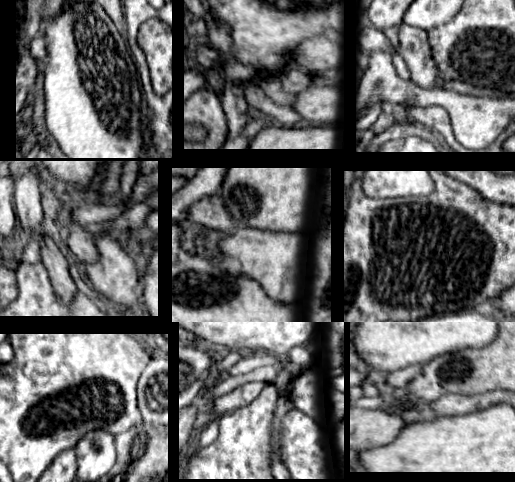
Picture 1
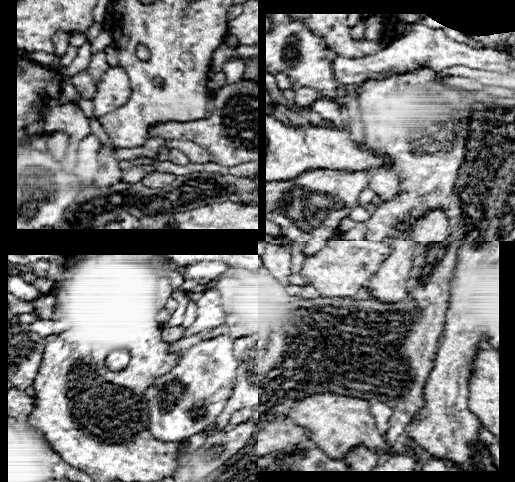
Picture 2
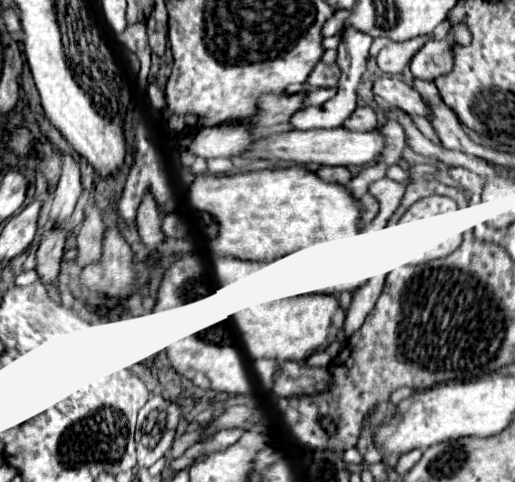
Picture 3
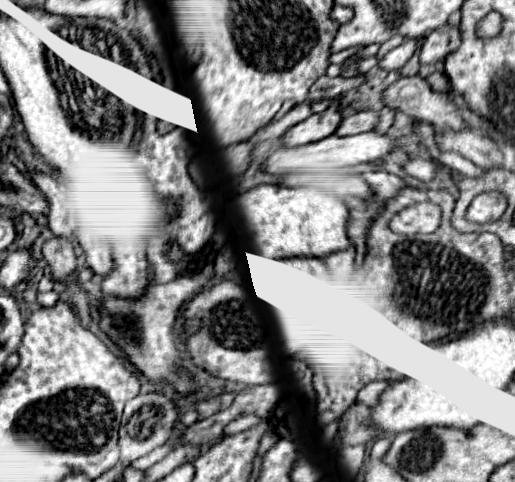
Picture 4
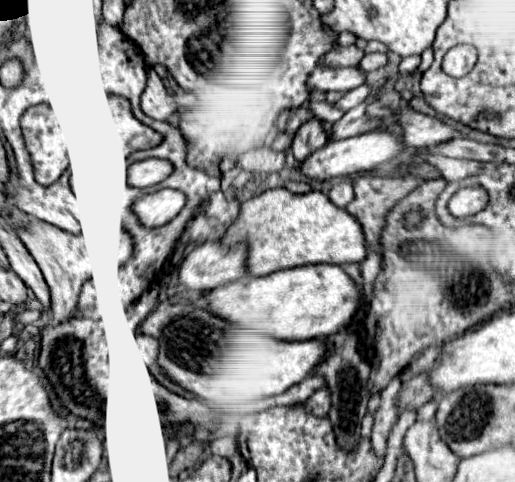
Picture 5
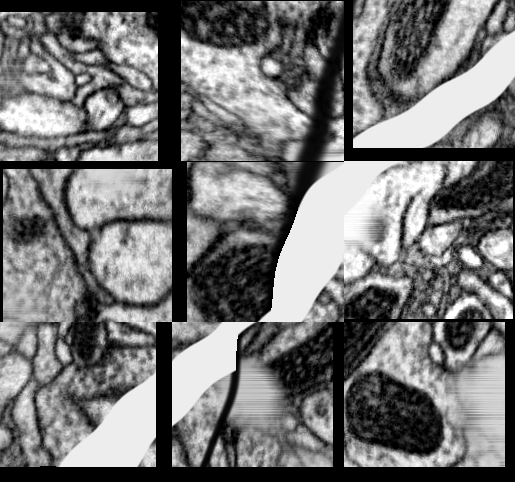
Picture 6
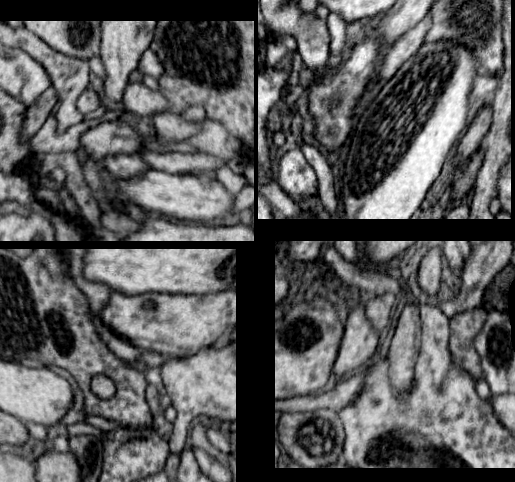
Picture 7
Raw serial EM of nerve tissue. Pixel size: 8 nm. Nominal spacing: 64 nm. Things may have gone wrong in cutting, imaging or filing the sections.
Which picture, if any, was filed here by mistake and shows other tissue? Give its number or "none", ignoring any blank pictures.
2

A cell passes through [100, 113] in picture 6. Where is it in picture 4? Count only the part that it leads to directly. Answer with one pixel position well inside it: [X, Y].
[318, 126]

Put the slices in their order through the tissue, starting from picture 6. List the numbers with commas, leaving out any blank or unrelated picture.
6, 5, 4, 3, 1, 7

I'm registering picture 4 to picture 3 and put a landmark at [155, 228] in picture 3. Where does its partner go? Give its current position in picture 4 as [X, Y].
[179, 256]

